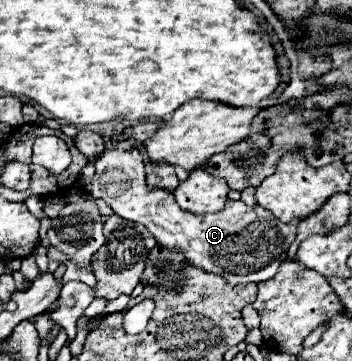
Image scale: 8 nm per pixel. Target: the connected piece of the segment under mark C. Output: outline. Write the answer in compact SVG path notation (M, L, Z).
M126 140L102 150L94 158L94 166L96 176L90 184L94 198L106 200L120 218L144 224L160 244L166 248L176 248L194 266L218 274L230 284L258 284L270 280L278 272L282 260L286 260L286 252L296 238L300 220L284 224L270 216L270 212L266 212L262 206L246 206L242 200L228 200L222 212L202 216L194 216L192 212L178 208L172 194L148 188L144 158L138 146Z

